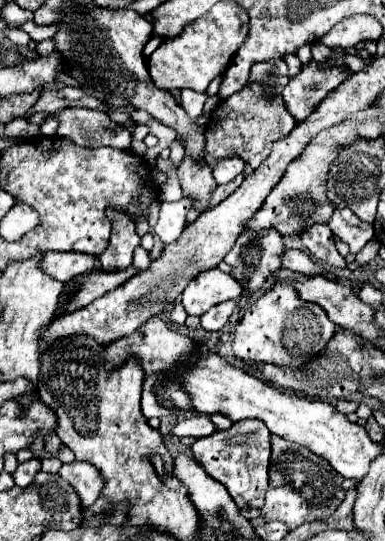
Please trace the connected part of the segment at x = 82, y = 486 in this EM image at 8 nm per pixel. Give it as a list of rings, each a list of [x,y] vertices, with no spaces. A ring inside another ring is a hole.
[[[82,461],[66,463],[60,469],[60,477],[76,487],[84,509],[90,507],[100,497],[104,481],[102,481],[102,475],[94,469],[94,465],[86,465]]]

